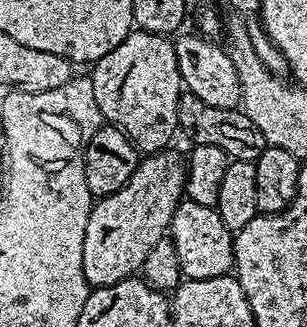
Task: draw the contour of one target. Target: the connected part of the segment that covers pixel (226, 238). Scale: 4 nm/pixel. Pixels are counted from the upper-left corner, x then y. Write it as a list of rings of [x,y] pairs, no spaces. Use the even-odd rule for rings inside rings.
[[[187,198],[181,200],[180,205],[174,210],[170,239],[178,254],[180,274],[184,280],[218,278],[233,271],[236,263],[232,245],[234,233],[226,226],[226,222],[222,222],[215,208],[198,206],[198,202]]]

